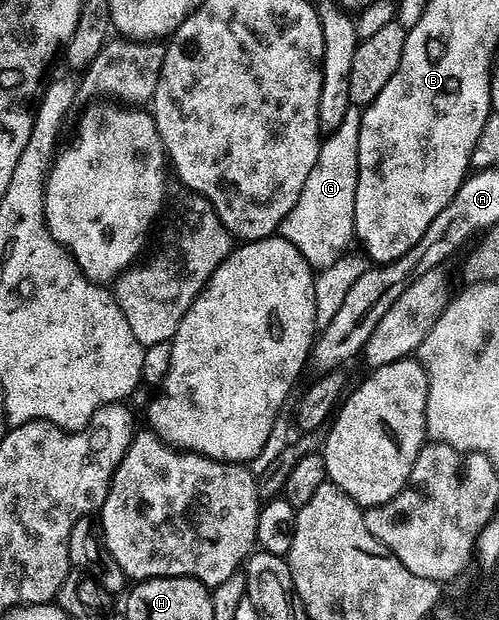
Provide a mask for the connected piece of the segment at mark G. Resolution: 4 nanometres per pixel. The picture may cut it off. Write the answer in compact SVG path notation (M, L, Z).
M350 105L345 113L345 116L343 117L341 124L339 124L335 130L328 132L328 134L322 138L316 150L317 160L315 161L315 165L311 169L311 173L307 173L307 181L303 181L303 189L299 193L299 197L295 201L290 212L287 213L287 215L283 217L281 221L279 228L279 234L281 238L291 241L291 245L295 245L295 249L297 249L299 253L303 255L306 261L308 261L310 267L314 269L329 267L331 264L333 264L333 262L335 262L336 259L338 259L338 257L343 254L346 248L348 248L345 246L347 246L349 242L352 244L355 239L353 233L353 218L355 217L355 185L357 184L357 162L359 161L359 125L361 124L361 113L362 108Z

